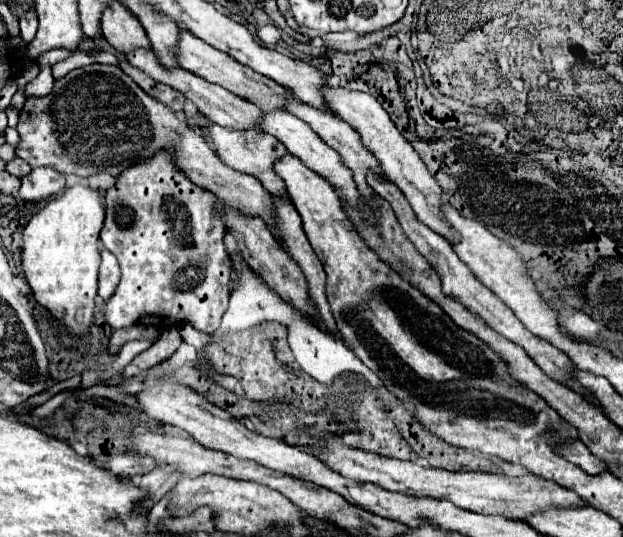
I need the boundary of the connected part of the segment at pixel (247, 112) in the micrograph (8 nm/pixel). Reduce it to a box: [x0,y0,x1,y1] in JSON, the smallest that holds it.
[128,49,262,131]

